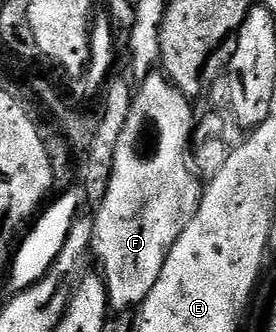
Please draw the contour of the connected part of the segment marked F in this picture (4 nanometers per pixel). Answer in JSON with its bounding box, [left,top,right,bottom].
[92,71,199,311]

